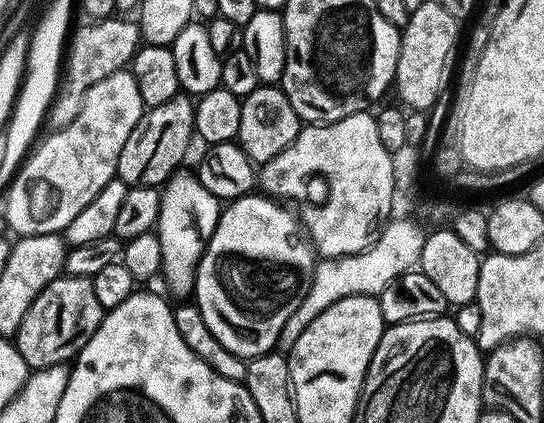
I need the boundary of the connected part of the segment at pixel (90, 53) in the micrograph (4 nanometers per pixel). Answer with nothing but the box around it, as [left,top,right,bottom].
[46,18,142,130]

